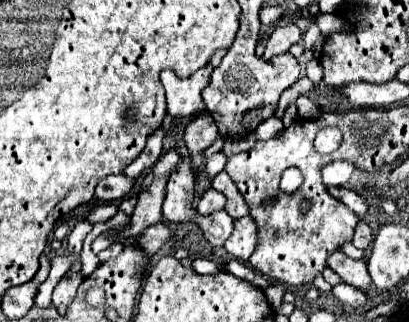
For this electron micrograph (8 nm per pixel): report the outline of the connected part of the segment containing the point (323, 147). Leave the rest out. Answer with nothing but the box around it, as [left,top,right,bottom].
[315,126,343,154]

